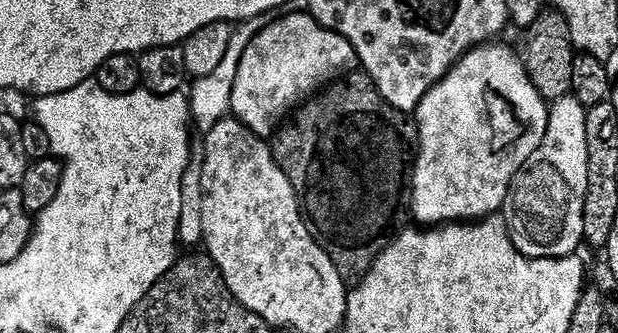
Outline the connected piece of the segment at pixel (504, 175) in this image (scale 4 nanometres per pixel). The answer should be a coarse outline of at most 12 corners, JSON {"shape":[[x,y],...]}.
{"shape":[[472,48],[413,113],[416,225],[508,203],[548,101]]}

